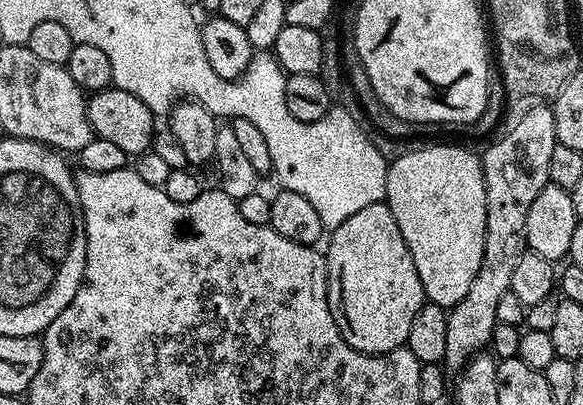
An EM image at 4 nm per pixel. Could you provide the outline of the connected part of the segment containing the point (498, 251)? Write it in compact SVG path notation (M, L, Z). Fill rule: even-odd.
M533 104L498 142L491 143L485 154L480 155L487 192L483 264L479 264L479 272L475 272L475 281L467 296L463 296L459 304L448 307L446 354L443 359L446 371L460 372L474 361L473 354L489 346L491 332L499 321L497 309L505 297L510 297L515 268L527 251L527 214L535 198L545 186L550 185L549 163L551 151L556 147L552 105Z

